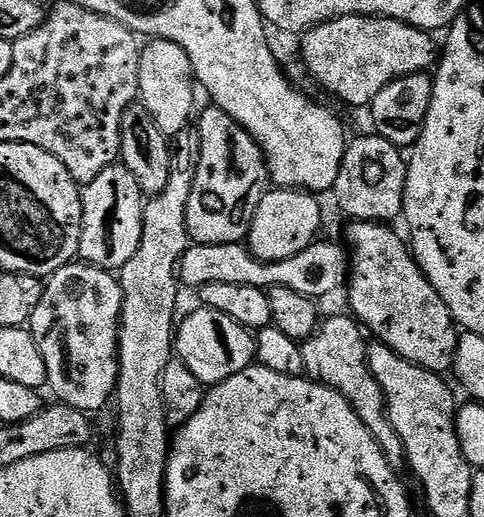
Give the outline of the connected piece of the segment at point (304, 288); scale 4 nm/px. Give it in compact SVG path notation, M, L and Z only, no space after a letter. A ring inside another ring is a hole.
M315 241L295 256L284 257L283 260L265 263L260 261L250 248L242 243L194 243L187 247L182 259L178 262L177 276L183 284L191 289L204 285L252 285L269 289L283 287L296 289L296 293L308 295L311 299L321 300L321 295L330 295L338 286L348 279L348 255L341 246L334 243Z

